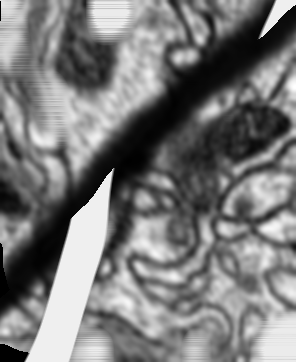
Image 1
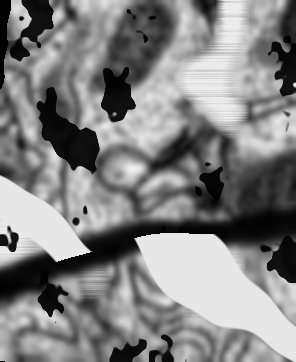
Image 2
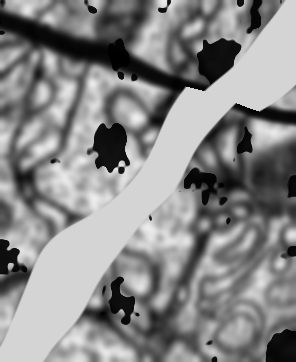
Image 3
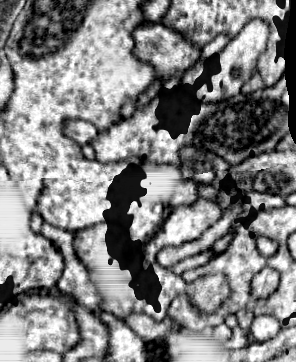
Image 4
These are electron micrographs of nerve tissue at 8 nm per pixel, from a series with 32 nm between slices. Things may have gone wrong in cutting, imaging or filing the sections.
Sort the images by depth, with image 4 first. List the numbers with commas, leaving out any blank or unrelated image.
4, 1, 2, 3

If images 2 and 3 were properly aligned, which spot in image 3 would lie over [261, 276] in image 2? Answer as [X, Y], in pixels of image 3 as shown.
[293, 309]

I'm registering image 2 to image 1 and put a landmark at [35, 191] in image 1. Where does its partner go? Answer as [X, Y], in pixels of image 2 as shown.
[32, 168]

